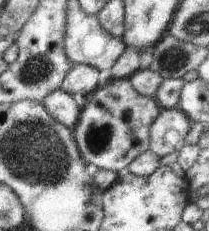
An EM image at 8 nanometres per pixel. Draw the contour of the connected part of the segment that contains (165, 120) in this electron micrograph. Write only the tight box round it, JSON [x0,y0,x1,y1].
[149,107,192,158]

